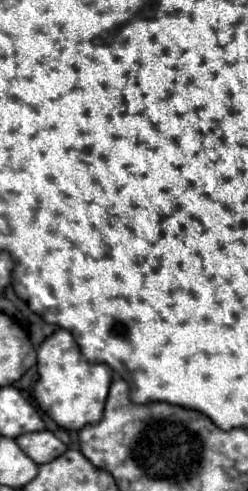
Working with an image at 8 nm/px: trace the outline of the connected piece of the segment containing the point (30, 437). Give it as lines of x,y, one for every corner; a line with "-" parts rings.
52,431
26,433
26,435
16,437
16,443
38,465
44,465
44,463
48,463
48,461
64,455
66,449
68,449

